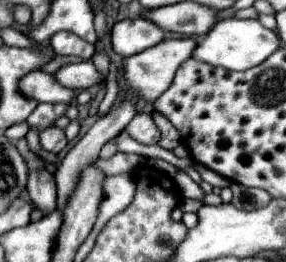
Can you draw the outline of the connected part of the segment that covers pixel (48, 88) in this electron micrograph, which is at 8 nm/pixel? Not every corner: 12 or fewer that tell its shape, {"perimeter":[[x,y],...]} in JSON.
{"perimeter":[[31,72],[21,92],[37,102],[69,104],[77,92],[53,74]]}

